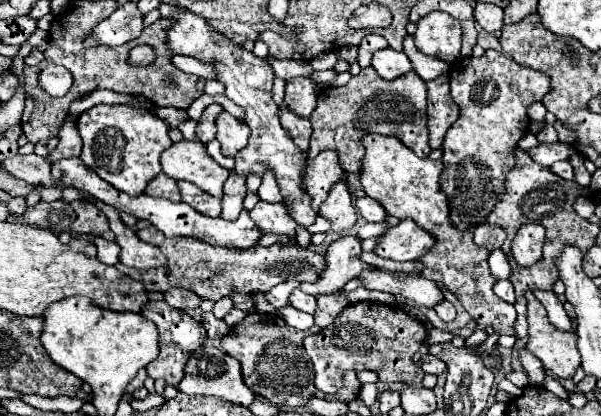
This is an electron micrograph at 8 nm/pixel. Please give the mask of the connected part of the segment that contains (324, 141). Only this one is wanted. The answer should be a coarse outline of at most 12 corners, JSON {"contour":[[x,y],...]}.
{"contour":[[362,69],[320,93],[308,157],[360,173],[366,133],[430,155],[426,83]]}

